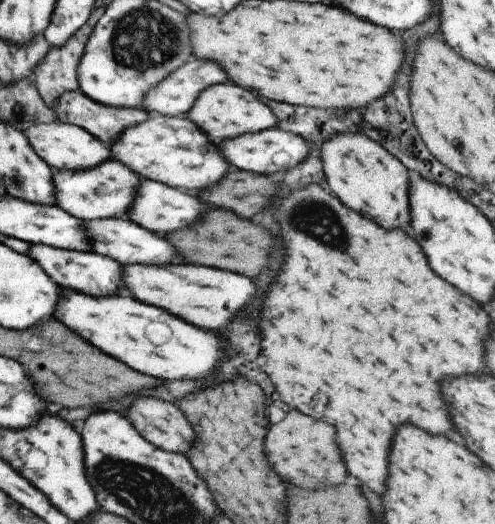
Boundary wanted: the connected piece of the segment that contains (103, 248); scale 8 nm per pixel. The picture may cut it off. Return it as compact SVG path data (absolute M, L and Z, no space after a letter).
M127 217L102 220L88 220L86 222L88 247L96 254L110 257L122 266L131 264L164 266L185 263L182 252L179 253L174 245L160 234L151 233L133 223Z

